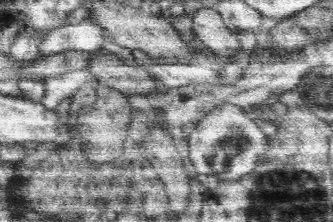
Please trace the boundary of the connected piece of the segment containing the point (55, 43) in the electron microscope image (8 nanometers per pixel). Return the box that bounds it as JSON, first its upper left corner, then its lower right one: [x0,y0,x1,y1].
[37,19,108,59]

